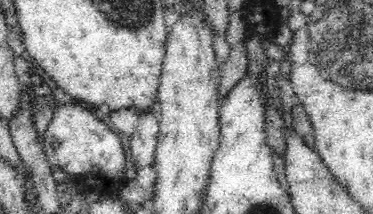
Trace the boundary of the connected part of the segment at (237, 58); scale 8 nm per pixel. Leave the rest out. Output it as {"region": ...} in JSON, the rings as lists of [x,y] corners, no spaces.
{"region":[[[240,41],[231,48],[231,54],[227,62],[221,64],[221,78],[218,86],[218,94],[223,100],[233,87],[239,84],[241,79],[245,78],[249,66],[249,53],[245,42]]]}

